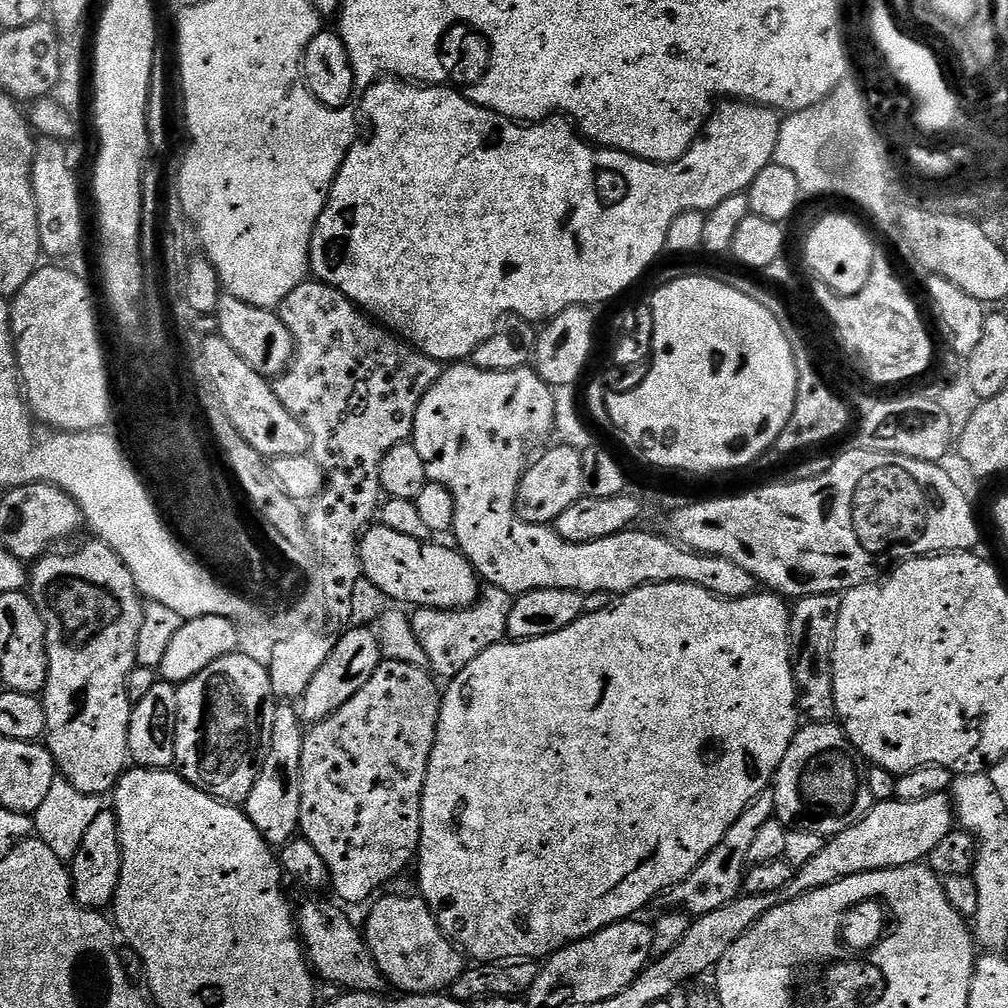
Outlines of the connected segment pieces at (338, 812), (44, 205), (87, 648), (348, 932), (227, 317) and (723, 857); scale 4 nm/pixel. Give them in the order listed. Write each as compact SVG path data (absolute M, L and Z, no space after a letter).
M381 659L378 670L370 674L370 682L346 706L334 710L321 724L311 725L304 733L300 755L299 835L322 854L337 901L345 900L348 904L371 901L377 895L375 892L411 860L413 863L419 853L420 799L436 741L442 699L441 685L435 682L428 668Z
M56 138L36 140L36 153L32 159L32 189L38 206L40 246L45 257L72 252L84 240L84 216L80 213L80 188L76 176L68 165L68 152Z
M103 542L95 543L88 544L85 548L78 549L77 552L68 552L65 556L41 555L30 568L30 595L36 603L36 608L40 611L40 617L44 623L44 637L48 651L48 681L45 682L42 693L44 713L46 714L46 747L48 753L55 760L59 775L67 779L76 790L82 794L104 798L115 789L117 782L120 781L120 777L124 775L130 764L128 735L130 734L130 718L132 717L134 701L128 696L128 679L133 668L137 667L136 642L144 610L140 591L137 590L134 578L128 567L122 562L122 558L118 558L118 554L110 545Z
M312 900L298 908L298 935L306 949L309 965L321 981L324 979L332 984L341 984L341 989L344 990L379 993L386 981L368 948L367 939L362 935L361 929L359 932L335 908L337 905L332 904Z
M224 294L220 297L220 305L216 308L218 318L218 334L226 338L226 342L244 359L258 374L269 378L281 376L292 361L293 346L290 330L282 322L282 318L270 308L252 308L250 302L242 302L242 298Z
M769 787L762 790L762 794L758 794L758 798L754 798L754 802L750 802L746 810L742 810L742 814L738 814L738 822L734 822L734 826L726 830L726 838L722 838L722 842L718 842L718 846L714 846L714 850L710 850L706 858L702 858L699 866L682 882L678 882L670 889L666 896L672 903L669 905L695 918L710 914L710 910L718 910L741 895L744 874L750 867L748 863L750 845L754 843L754 838L758 838L758 830L762 830L762 826L766 826L766 822L774 819L775 815L776 803L772 788Z

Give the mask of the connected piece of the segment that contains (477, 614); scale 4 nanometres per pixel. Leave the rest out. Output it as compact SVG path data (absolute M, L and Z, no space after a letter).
M488 586L481 591L479 600L468 608L416 608L411 613L412 625L418 642L422 642L422 650L426 650L428 668L437 677L454 677L466 670L482 650L501 643L508 636L513 599L506 590Z

